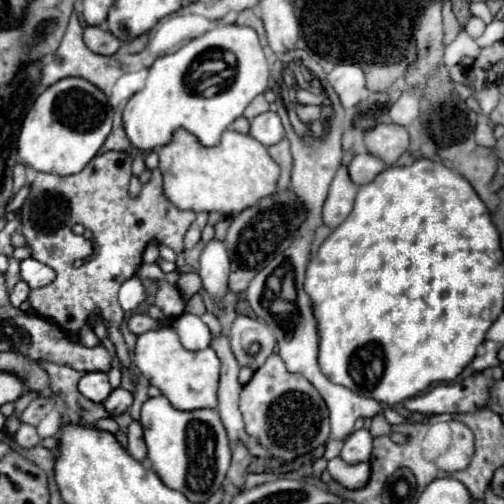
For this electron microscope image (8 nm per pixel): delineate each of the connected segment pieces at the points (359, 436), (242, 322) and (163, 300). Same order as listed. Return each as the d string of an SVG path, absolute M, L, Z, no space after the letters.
M360 429L360 431L354 431L344 441L344 447L342 447L340 457L348 465L354 465L354 463L368 461L370 459L370 453L372 453L372 435L370 435L368 429Z
M238 315L230 331L230 347L240 365L256 371L276 345L274 333L252 317Z
M158 279L158 291L156 291L156 305L162 309L166 319L176 319L184 313L184 299L176 285L166 283L164 279Z

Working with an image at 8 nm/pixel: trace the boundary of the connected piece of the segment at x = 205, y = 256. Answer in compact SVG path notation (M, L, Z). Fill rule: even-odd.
M212 239L206 243L200 255L200 269L204 289L214 297L216 305L220 305L222 295L228 291L228 273L230 273L230 257L226 251L224 239Z

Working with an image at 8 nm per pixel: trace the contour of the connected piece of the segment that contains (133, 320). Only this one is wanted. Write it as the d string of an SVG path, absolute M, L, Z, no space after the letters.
M132 313L128 317L128 331L132 331L134 335L140 335L140 333L146 333L150 329L158 329L156 321L148 315L138 315L138 313Z

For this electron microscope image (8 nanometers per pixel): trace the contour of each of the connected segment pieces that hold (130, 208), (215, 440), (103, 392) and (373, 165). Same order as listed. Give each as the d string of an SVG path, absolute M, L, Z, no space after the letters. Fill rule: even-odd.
M108 151L96 155L76 175L60 177L38 173L32 181L32 193L20 209L22 225L12 237L12 243L16 247L24 243L30 245L32 257L56 271L56 279L50 285L30 291L28 301L32 309L74 335L80 333L88 315L100 310L108 328L108 338L116 347L117 358L125 366L130 364L130 354L120 331L125 312L118 303L118 289L140 267L142 253L150 239L156 237L160 243L180 253L184 249L182 239L195 219L189 211L180 211L188 208L163 159L160 159L158 169L152 169L150 181L142 185L142 191L136 197L130 197L128 193L128 183L132 177L132 157L124 151ZM76 223L82 223L84 229L92 231L96 239L94 243L98 245L98 259L86 259L86 263L82 263L80 267L74 267L72 261L72 225Z
M160 395L144 403L140 423L148 445L148 461L166 487L184 493L192 503L206 503L222 487L230 467L230 445L216 409L184 413L174 409L170 401ZM204 435L208 435L210 441L206 441Z
M102 371L86 373L86 375L80 379L78 389L80 389L80 393L82 393L84 397L88 397L88 399L94 401L94 403L102 403L102 401L110 395L110 391L112 391L112 387L110 387L110 383L108 383L108 373L102 373Z
M364 153L364 155L356 155L350 165L348 165L348 171L350 171L350 177L356 185L364 185L364 183L370 183L374 181L382 171L386 169L386 163L372 155L372 153Z

